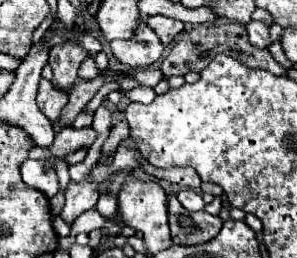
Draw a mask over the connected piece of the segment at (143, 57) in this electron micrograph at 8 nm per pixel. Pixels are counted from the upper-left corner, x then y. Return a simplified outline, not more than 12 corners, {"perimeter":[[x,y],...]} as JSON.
{"perimeter":[[145,20],[133,38],[109,42],[115,58],[129,68],[147,68],[163,44]]}

